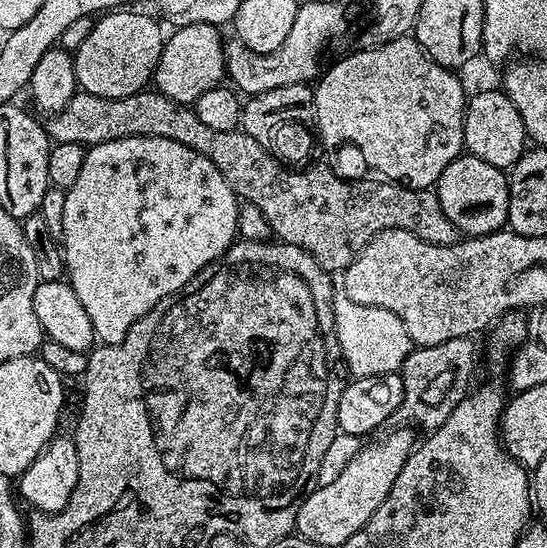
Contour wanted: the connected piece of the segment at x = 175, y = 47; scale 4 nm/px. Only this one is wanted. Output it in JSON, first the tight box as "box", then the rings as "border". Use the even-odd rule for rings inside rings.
{"box":[153,24,226,105],"border":[[[213,24],[174,28],[165,37],[160,62],[154,71],[153,87],[178,104],[193,105],[208,90],[219,87],[226,76],[224,39]]]}

